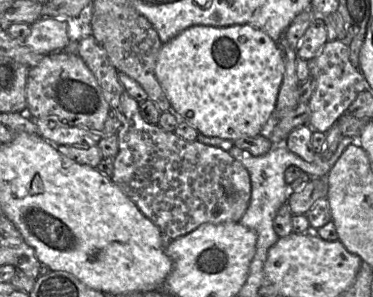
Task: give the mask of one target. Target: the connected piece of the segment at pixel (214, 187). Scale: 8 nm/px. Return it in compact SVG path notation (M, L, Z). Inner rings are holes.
M93 35L82 37L77 44L77 53L83 59L85 64L89 67L92 71L94 76L96 77L104 97L106 98L109 106L110 106L110 113L114 115L119 122L121 123L120 128L117 132L119 150L117 155L114 157L114 167L113 173L111 176L111 180L137 205L140 211L149 218L162 232L169 236L172 239L176 239L180 236L183 236L198 226L204 223L224 223L224 222L240 222L242 216L244 215L245 211L247 210L250 202L251 197L251 181L250 176L247 169L233 158L229 152L214 146L209 146L203 144L201 142L195 141L186 141L179 136L177 136L173 132L166 132L162 128L160 128L157 124L152 125L147 123L140 114L140 104L133 99L125 90L124 86L121 84L118 78L119 72L117 69L112 65L107 51L97 42Z

